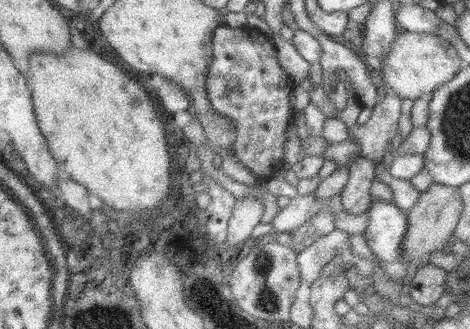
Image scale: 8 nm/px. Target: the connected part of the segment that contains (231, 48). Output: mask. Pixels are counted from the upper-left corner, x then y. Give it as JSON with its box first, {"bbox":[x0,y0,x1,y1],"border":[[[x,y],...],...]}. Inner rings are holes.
{"bbox":[206,24,294,176],"border":[[[224,24],[214,29],[212,37],[212,62],[208,63],[206,73],[206,92],[212,108],[234,123],[236,138],[232,140],[232,155],[238,159],[254,176],[274,176],[283,167],[283,150],[286,142],[286,130],[293,118],[294,108],[290,94],[294,82],[286,71],[282,70],[272,40],[252,27],[233,29]]]}

